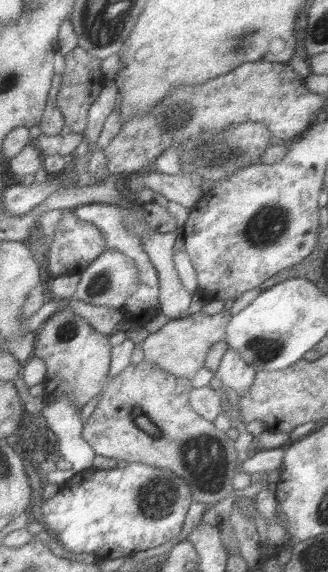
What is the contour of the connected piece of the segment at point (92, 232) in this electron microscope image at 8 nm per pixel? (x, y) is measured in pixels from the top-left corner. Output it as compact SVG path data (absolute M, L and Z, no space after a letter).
M66 210L62 214L62 222L58 224L56 232L54 232L54 240L52 240L52 248L50 248L50 274L58 274L58 276L74 276L74 274L84 274L100 256L102 252L108 250L108 234L104 230L100 230L96 224L80 220L78 214L74 210Z

